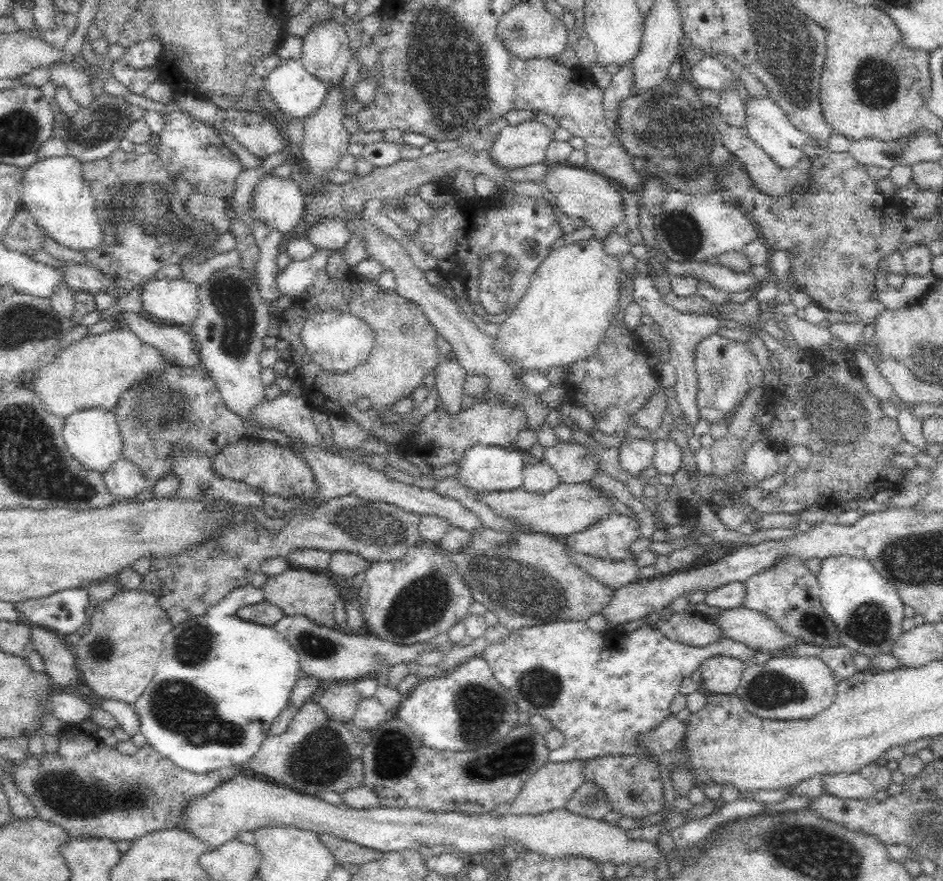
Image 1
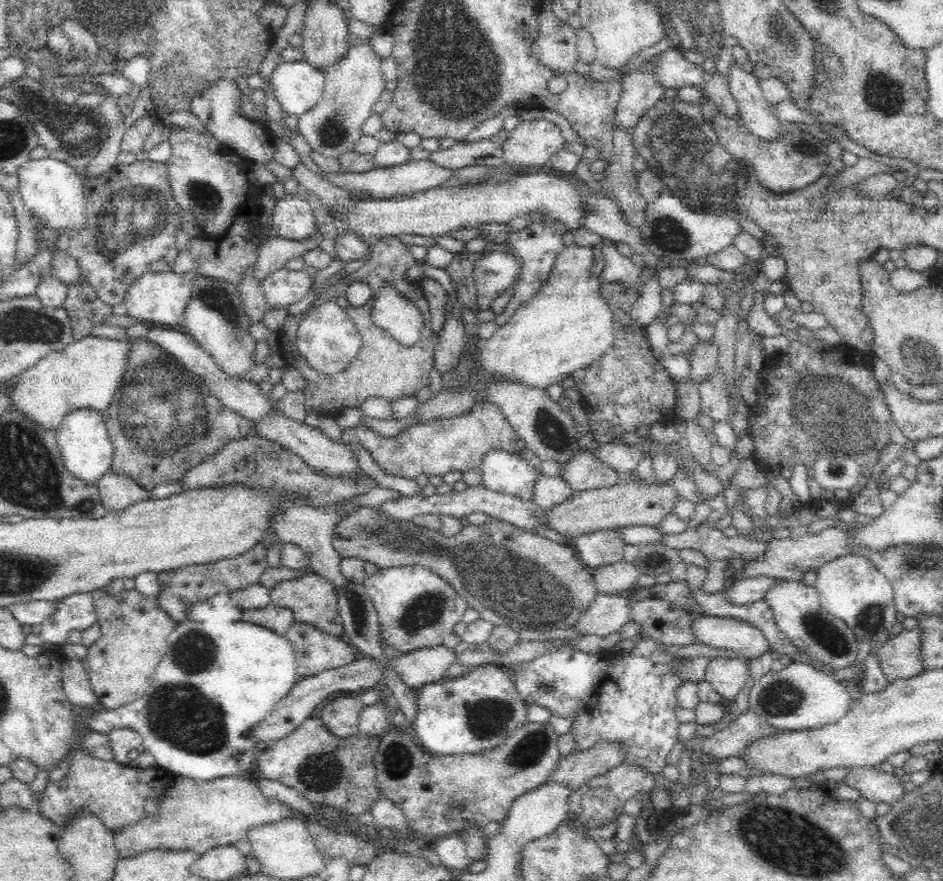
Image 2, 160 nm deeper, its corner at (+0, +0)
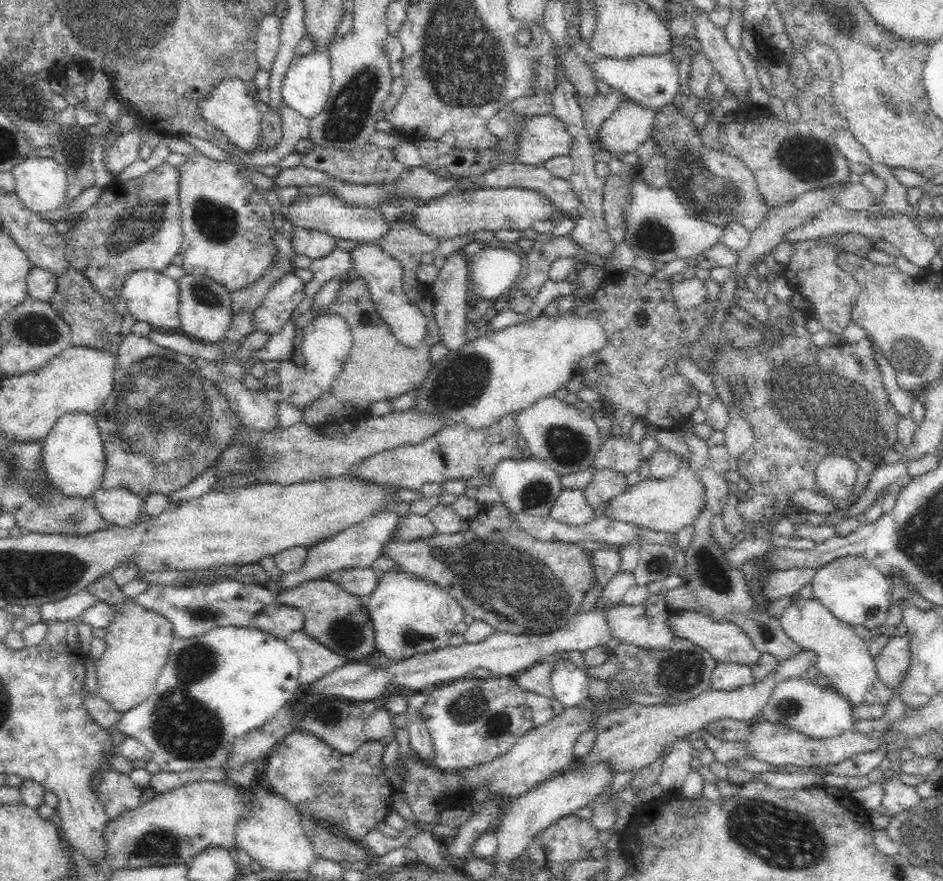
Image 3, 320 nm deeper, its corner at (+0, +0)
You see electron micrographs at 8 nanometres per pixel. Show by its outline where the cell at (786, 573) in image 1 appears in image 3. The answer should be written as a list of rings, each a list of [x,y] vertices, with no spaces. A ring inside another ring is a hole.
[[[800,593],[789,596],[786,610],[778,619],[782,630],[794,644],[801,650],[813,652],[816,670],[825,676],[827,682],[834,684],[853,707],[861,704],[887,707],[895,692],[878,678],[868,643],[860,639],[850,625],[838,620],[819,600],[802,598]]]

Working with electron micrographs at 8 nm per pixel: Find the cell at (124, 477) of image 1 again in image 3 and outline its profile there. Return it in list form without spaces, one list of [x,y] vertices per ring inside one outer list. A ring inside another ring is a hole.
[[[105,488],[94,490],[96,509],[102,513],[107,524],[128,525],[144,512],[145,500],[129,488]]]

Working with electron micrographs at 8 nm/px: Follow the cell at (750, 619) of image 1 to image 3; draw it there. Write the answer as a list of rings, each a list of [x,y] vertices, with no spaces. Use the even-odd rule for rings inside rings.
[[[678,609],[670,616],[670,627],[677,637],[689,640],[700,648],[707,650],[715,661],[738,663],[752,666],[758,662],[762,653],[754,647],[752,639],[734,623],[714,621],[704,613]]]

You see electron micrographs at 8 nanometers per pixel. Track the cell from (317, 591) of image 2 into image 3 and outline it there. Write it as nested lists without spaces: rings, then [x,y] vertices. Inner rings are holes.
[[[318,579],[283,588],[275,595],[275,604],[297,608],[304,615],[303,630],[326,647],[342,653],[348,662],[368,661],[370,656],[377,654],[375,631],[367,610],[363,612],[361,608],[362,600],[346,592],[338,583]]]

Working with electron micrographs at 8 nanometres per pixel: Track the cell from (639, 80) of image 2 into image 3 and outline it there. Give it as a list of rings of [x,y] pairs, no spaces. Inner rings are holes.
[[[625,97],[600,128],[595,148],[611,154],[634,154],[650,138],[655,116],[654,108]]]

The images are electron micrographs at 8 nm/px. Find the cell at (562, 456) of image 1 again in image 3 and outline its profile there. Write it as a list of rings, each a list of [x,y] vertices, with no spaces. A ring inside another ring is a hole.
[[[593,465],[589,469],[592,470],[592,480],[582,488],[581,492],[593,510],[626,492],[628,488],[626,475],[595,468]]]

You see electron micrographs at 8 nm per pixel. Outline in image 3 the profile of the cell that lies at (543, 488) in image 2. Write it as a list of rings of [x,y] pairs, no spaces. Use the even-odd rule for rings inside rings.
[[[562,488],[551,505],[549,515],[560,522],[581,525],[595,518],[593,512],[580,490]]]

